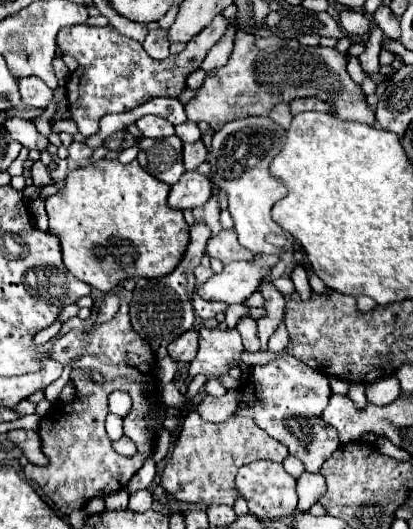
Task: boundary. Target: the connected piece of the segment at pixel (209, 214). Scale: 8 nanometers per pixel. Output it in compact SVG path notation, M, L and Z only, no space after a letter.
M213 187L213 199L205 205L205 207L197 207L193 209L195 215L195 223L205 223L213 235L217 235L221 231L219 225L219 203L217 203L217 189Z

